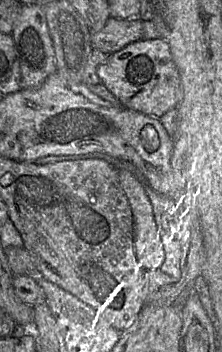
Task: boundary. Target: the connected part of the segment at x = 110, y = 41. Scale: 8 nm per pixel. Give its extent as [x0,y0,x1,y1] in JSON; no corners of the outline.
[91,17,142,55]

